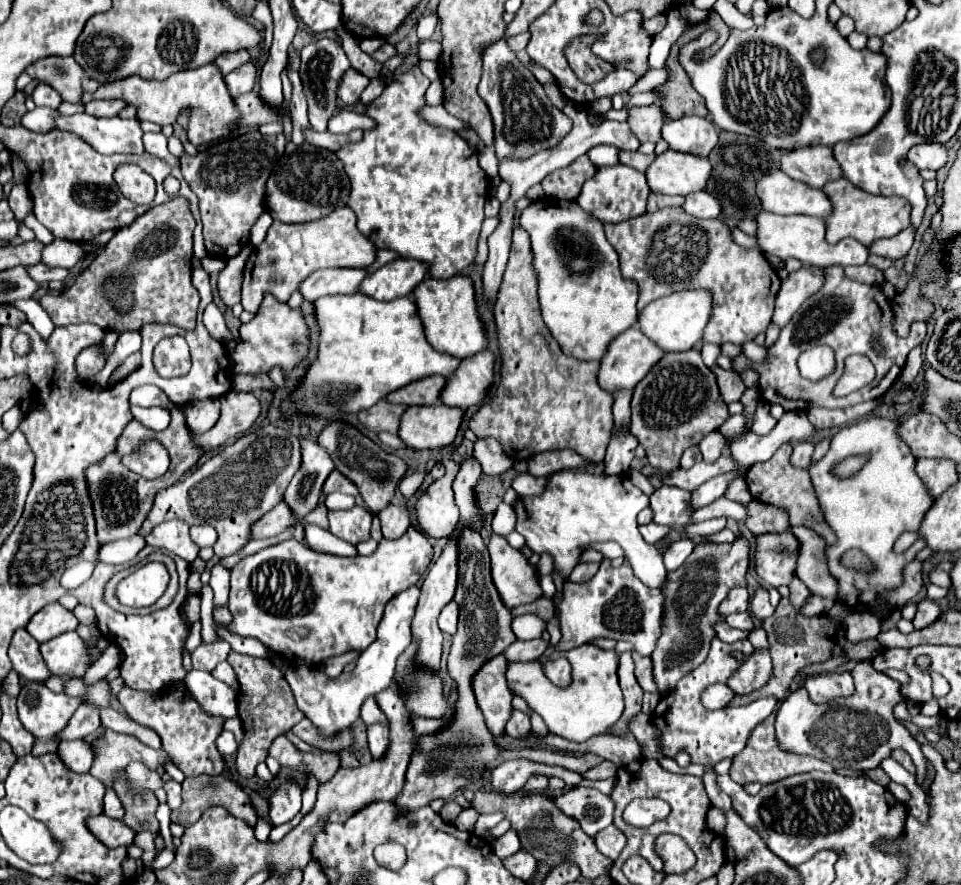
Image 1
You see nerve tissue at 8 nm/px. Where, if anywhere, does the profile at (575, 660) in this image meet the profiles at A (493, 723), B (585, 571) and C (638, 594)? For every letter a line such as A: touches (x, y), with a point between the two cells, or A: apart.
A: touches (506, 678)
B: apart
C: touches (549, 678)

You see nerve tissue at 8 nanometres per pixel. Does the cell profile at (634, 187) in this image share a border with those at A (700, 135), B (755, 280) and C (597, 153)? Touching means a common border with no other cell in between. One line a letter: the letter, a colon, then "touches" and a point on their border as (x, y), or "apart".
A: apart
B: touches (624, 220)
C: touches (609, 165)

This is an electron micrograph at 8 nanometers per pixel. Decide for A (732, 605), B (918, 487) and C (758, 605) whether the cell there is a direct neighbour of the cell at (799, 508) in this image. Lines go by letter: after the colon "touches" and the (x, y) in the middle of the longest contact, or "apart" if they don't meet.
A: apart
B: touches (819, 510)
C: apart

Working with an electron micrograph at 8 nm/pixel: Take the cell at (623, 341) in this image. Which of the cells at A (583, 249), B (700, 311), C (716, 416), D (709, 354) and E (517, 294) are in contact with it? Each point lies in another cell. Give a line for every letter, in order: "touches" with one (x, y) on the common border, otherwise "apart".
A: touches (614, 338)
B: touches (651, 339)
C: touches (649, 369)
D: apart
E: touches (598, 380)

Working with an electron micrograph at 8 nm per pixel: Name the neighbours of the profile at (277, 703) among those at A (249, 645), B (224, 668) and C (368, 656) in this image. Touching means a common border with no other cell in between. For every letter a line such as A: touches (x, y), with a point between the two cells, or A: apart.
A: touches (248, 654)
B: touches (234, 673)
C: touches (294, 695)

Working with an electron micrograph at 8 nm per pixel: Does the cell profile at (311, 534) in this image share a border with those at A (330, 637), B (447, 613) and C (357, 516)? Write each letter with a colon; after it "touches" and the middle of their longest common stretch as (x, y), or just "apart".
A: touches (327, 553)
B: apart
C: touches (341, 538)

